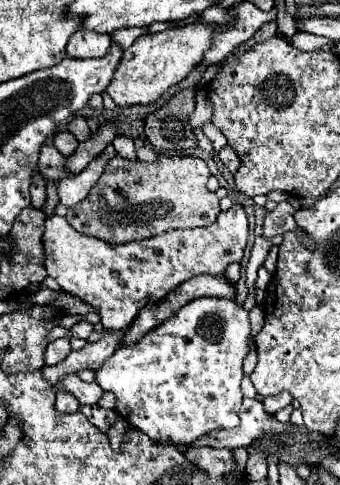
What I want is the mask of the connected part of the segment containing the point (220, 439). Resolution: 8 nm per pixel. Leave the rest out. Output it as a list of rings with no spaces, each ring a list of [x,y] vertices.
[[[244,398],[240,408],[240,424],[228,430],[216,430],[192,442],[192,446],[210,446],[210,448],[248,448],[254,440],[262,438],[264,434],[284,434],[290,432],[292,424],[282,424],[274,416],[264,412],[262,402],[256,398]]]

